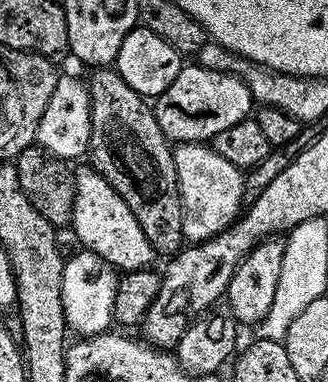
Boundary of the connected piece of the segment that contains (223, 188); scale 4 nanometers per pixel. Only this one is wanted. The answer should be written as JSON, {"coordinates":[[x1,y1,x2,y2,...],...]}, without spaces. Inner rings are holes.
{"coordinates":[[180,143,173,148,172,158,174,159,174,167,176,168,176,178,178,179,178,187,181,191,193,189,196,192,196,198,192,201,192,206,187,206,184,215,184,235,189,242,199,243,201,241,209,241,211,237,217,237,223,229,229,229,233,221,240,216,244,200,244,173,237,165,230,163,230,159,222,159,222,155,218,155,204,143]]}

